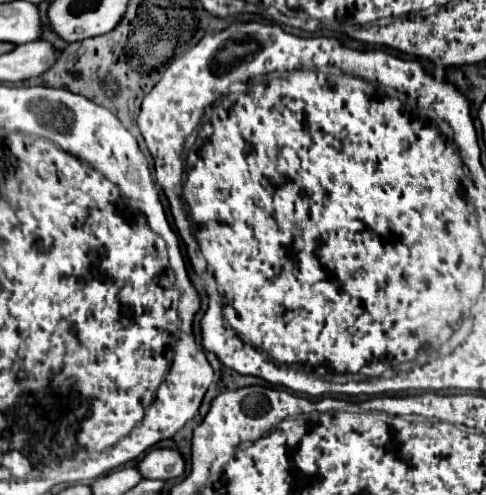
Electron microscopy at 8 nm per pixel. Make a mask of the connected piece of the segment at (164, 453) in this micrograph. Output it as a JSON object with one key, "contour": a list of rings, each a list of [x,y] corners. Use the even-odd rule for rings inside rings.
{"contour":[[[154,449],[150,451],[136,469],[144,479],[174,479],[184,473],[184,459],[174,449]]]}

